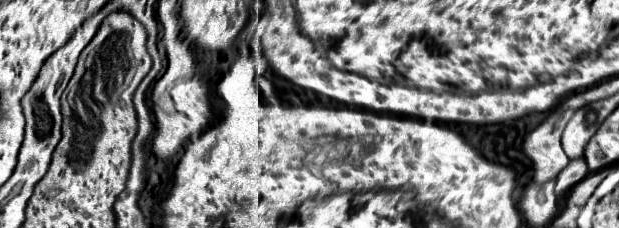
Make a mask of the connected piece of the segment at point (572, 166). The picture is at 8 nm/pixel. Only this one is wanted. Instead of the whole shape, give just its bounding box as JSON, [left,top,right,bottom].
[557,158,589,198]

